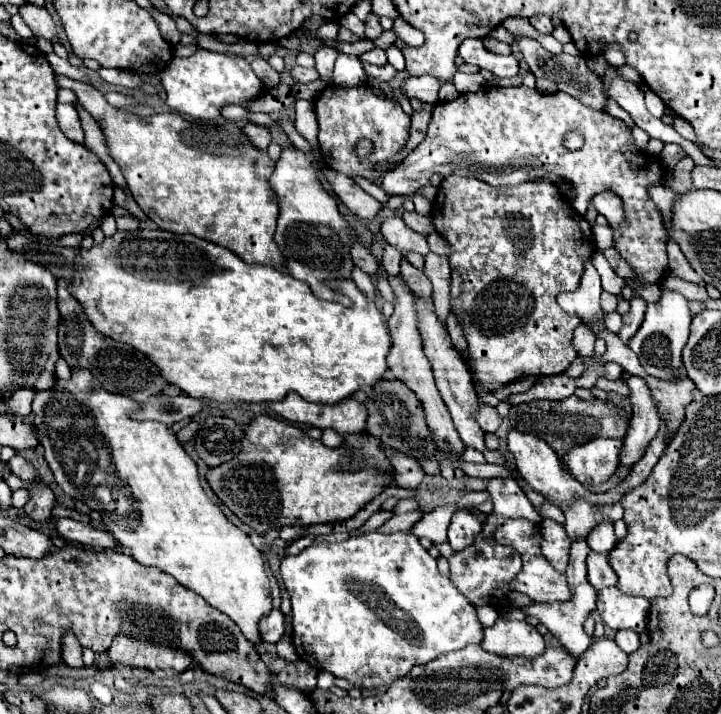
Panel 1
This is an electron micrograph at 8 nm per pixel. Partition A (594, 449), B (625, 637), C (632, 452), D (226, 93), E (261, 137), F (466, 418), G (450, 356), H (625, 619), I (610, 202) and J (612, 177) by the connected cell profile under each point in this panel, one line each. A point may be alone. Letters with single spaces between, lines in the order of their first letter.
A
B
C
D
E
F G
H
I
J

